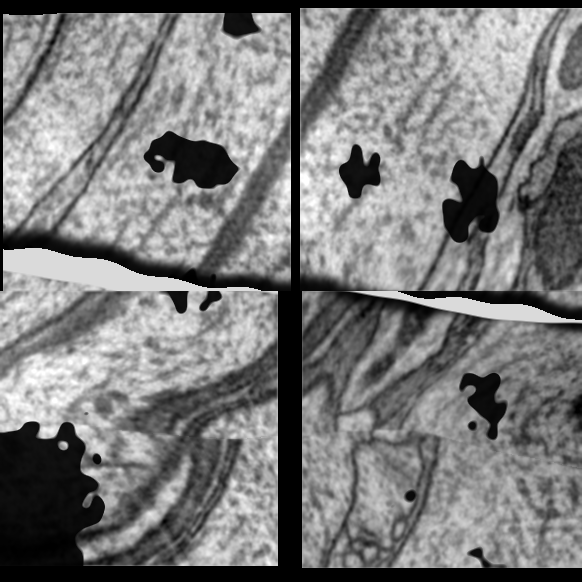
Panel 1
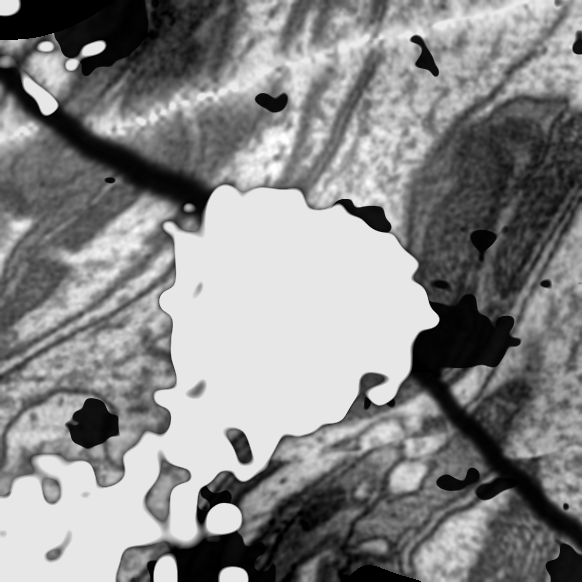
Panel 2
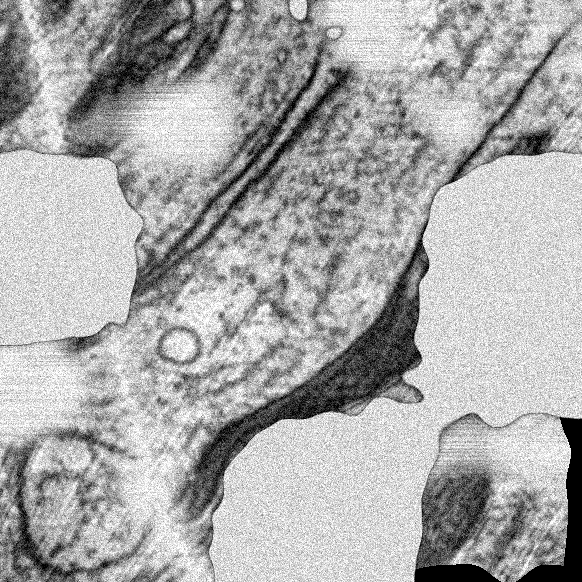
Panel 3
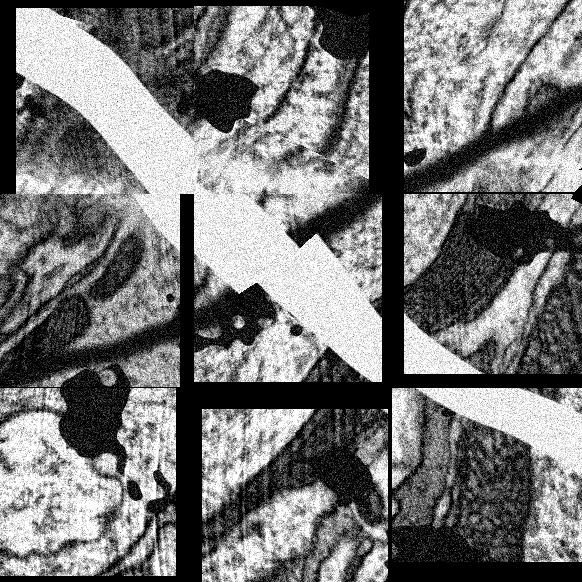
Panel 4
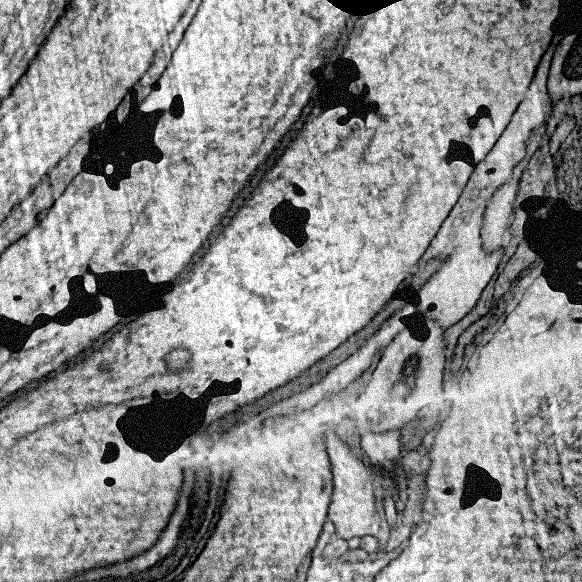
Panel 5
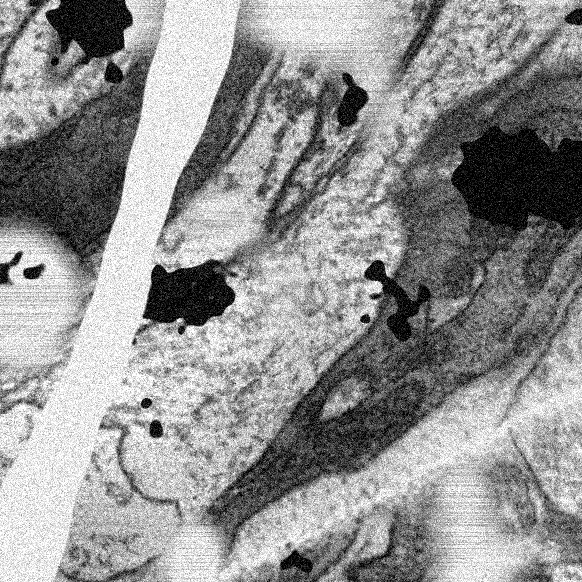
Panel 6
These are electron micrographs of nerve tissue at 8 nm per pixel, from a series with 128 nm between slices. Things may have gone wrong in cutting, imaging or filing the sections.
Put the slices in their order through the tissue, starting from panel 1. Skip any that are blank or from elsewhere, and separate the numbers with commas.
1, 5, 3, 4, 2, 6

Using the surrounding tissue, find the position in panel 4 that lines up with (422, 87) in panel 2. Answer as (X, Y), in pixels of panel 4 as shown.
(444, 64)

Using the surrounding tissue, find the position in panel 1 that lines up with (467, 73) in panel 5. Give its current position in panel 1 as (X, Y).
(462, 78)

